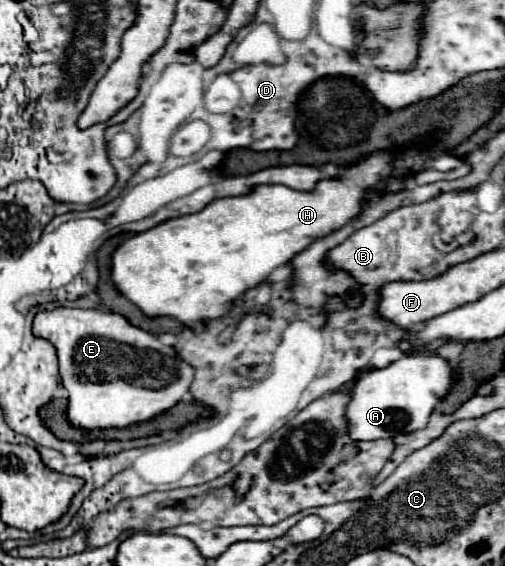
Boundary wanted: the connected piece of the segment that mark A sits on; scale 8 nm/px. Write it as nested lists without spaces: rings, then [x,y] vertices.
[[[431,353],[403,355],[385,369],[365,371],[353,385],[351,401],[345,409],[347,435],[353,441],[393,439],[403,433],[425,429],[437,401],[455,383],[453,367]]]

